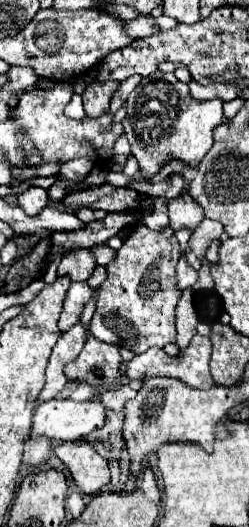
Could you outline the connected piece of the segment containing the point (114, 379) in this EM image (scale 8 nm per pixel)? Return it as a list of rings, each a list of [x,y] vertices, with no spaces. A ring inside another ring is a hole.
[[[90,335],[80,357],[72,361],[72,365],[68,365],[66,377],[70,381],[88,383],[96,389],[110,389],[118,385],[122,377],[120,365],[120,349],[110,343],[102,343]]]

